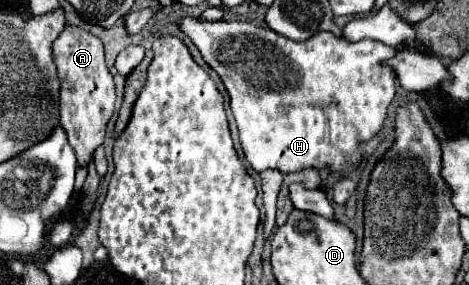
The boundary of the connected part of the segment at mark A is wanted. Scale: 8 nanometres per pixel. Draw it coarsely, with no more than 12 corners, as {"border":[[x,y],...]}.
{"border":[[65,26],[53,44],[61,128],[89,166],[115,110],[101,40]]}

